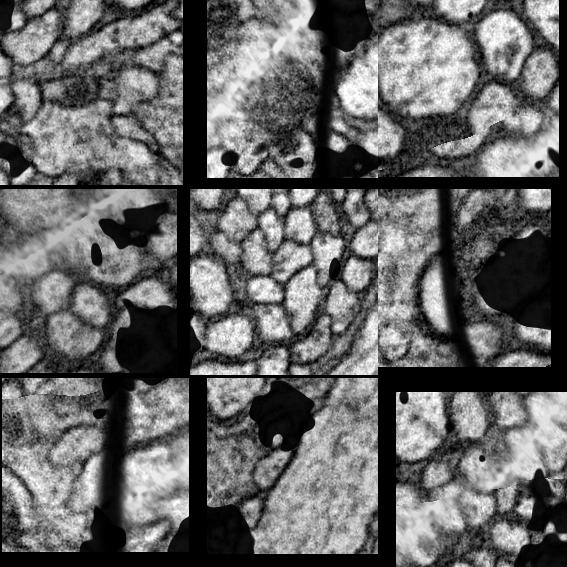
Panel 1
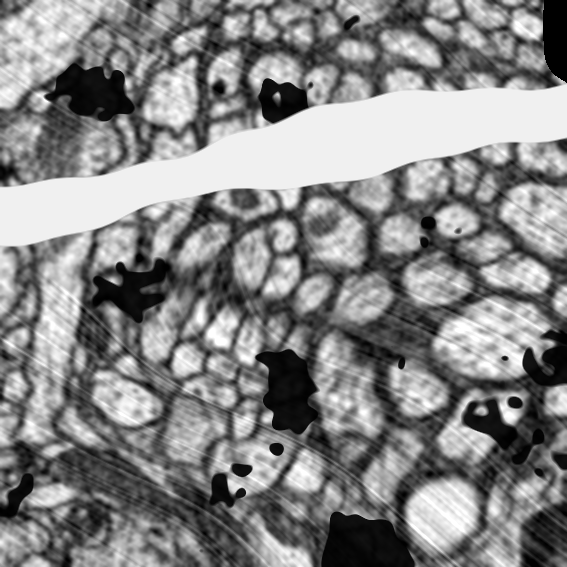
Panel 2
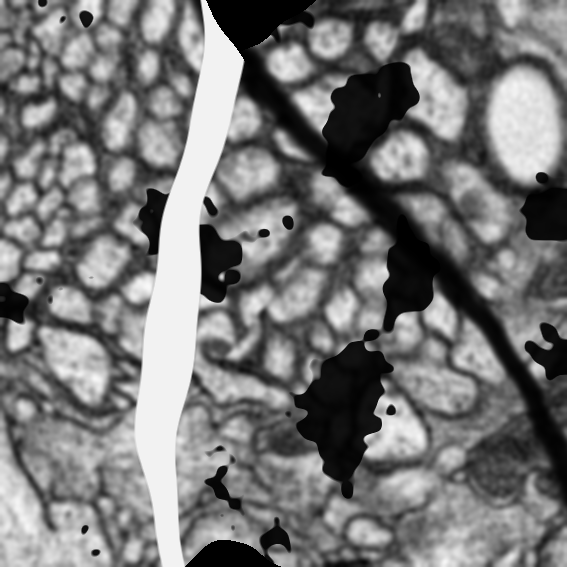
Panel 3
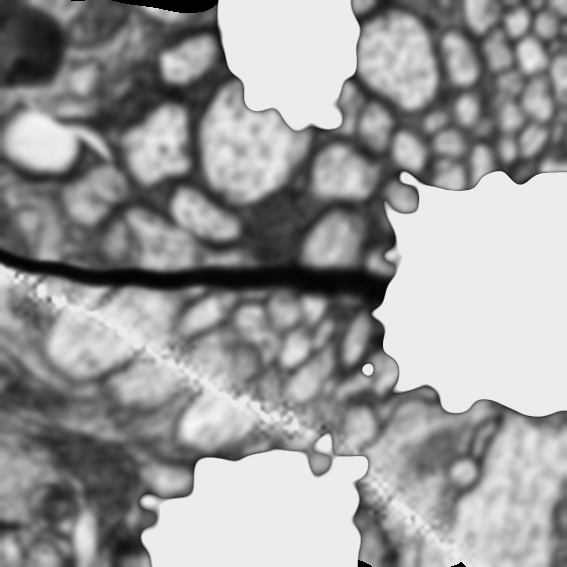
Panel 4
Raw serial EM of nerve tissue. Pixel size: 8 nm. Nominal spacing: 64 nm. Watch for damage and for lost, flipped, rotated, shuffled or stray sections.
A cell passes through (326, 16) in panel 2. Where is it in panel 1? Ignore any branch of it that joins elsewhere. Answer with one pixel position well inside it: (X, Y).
(236, 223)

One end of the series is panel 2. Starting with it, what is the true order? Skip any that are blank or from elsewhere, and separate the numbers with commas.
2, 4, 3, 1

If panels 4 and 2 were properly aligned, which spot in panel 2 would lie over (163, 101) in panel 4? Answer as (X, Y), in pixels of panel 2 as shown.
(524, 415)

